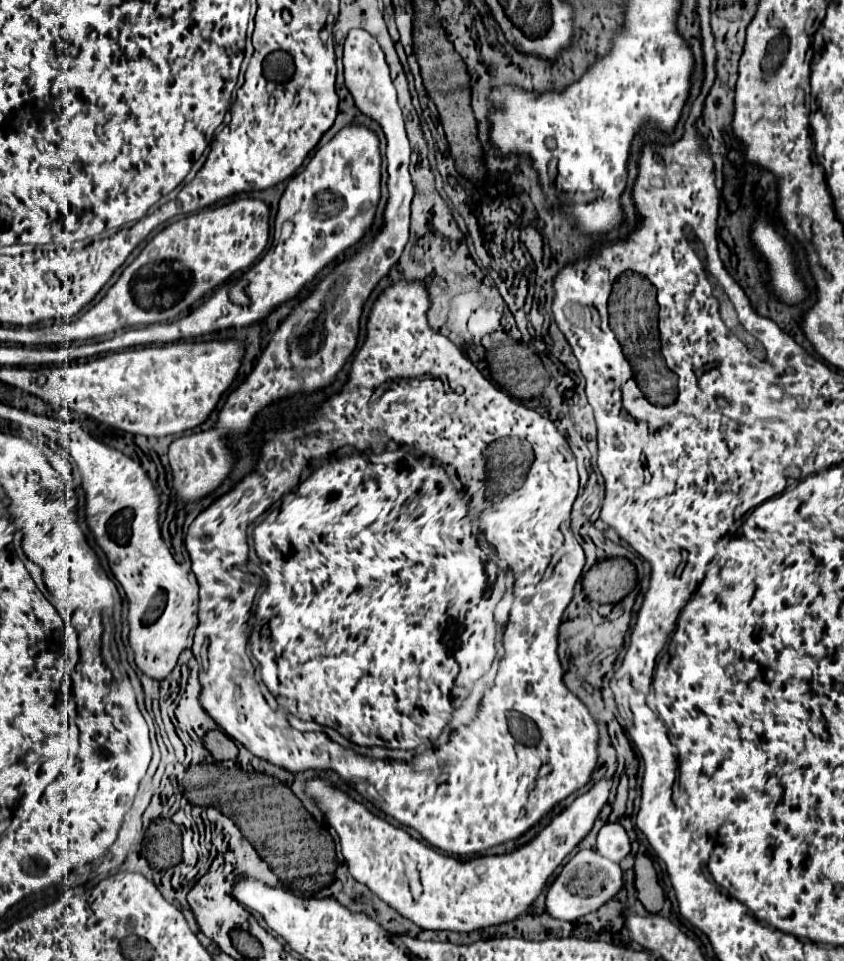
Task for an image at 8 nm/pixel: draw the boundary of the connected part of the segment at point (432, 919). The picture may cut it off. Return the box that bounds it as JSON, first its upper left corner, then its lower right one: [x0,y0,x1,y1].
[304,774,612,932]

